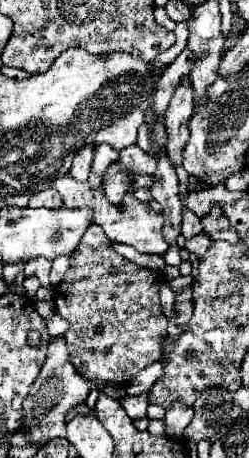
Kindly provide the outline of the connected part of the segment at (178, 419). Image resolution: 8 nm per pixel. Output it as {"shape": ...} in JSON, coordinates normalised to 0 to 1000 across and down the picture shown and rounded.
{"shape":[[[703,878],[703,886],[671,891],[671,908],[663,908],[663,930],[671,930],[671,952],[719,961],[743,930],[767,921],[775,913],[775,891],[767,886],[735,886],[735,878]]]}

